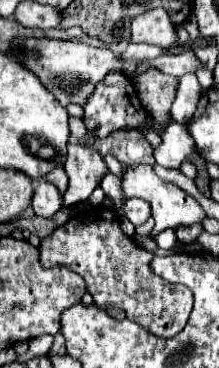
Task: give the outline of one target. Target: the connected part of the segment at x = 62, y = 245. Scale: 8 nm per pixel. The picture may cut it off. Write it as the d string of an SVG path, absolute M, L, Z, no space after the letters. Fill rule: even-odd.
M94 208L88 216L82 216L82 220L70 218L40 244L42 266L66 266L80 274L98 308L120 308L126 312L126 318L152 330L152 334L170 338L188 322L192 292L182 284L170 284L158 278L150 268L152 258L152 252L144 250L122 232L120 218L110 208Z

